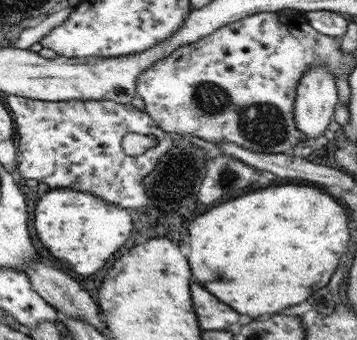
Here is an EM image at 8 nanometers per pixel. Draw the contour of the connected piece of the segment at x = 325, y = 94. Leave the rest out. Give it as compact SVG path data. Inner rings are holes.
M323 64L311 66L299 83L295 100L297 129L305 135L305 140L325 135L339 101L330 69Z

